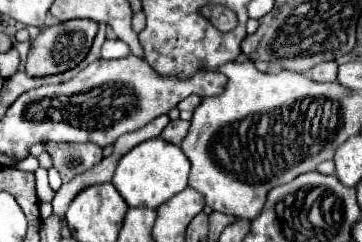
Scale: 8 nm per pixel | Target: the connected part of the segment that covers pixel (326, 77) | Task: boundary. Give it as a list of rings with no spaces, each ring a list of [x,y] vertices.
[[[323,61],[321,65],[315,65],[311,69],[311,79],[319,81],[319,83],[323,83],[323,81],[335,81],[337,79],[337,67],[339,65],[335,61]]]

